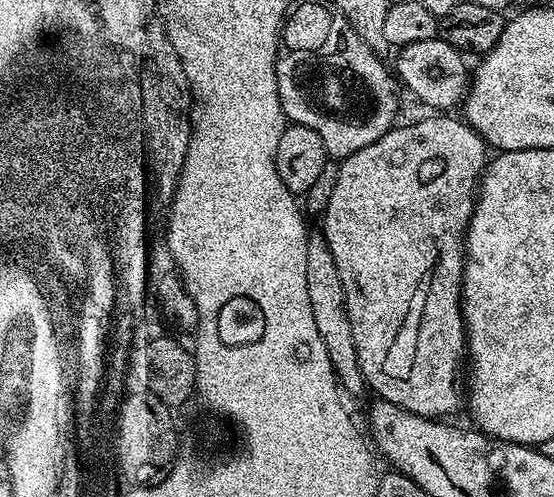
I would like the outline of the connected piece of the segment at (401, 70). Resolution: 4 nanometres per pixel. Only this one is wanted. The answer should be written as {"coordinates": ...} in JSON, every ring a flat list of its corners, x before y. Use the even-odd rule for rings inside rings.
{"coordinates":[[441,38,427,40,426,42,410,42,410,46,399,49,395,53,396,64,394,63,394,72,398,77,399,83,404,84,428,107,428,110,452,110,452,107,459,105,463,101,470,87,470,64,466,61,465,53,447,44]]}

